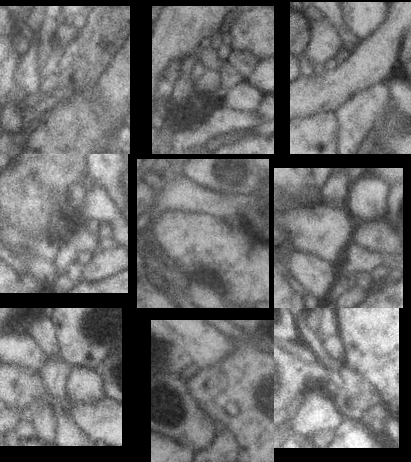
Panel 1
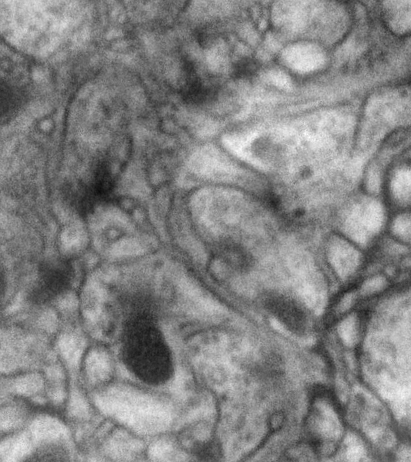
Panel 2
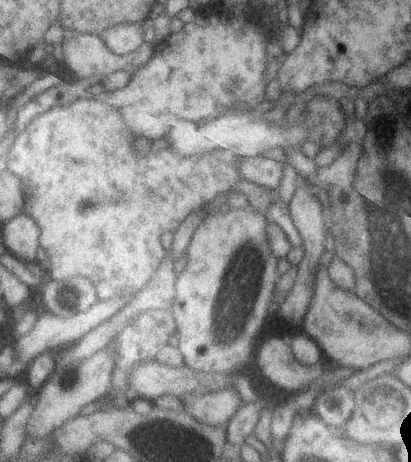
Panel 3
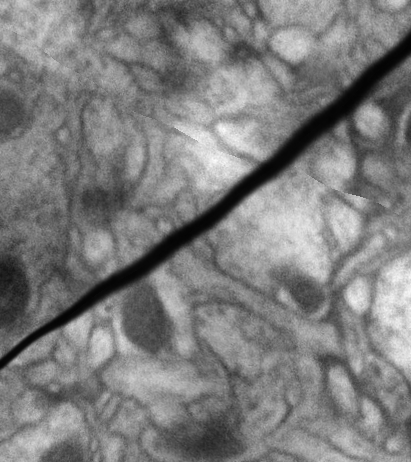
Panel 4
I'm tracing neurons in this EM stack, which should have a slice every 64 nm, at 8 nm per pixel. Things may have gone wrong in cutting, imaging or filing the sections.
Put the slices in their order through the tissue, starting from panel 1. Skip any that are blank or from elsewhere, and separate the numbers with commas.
1, 2, 4, 3

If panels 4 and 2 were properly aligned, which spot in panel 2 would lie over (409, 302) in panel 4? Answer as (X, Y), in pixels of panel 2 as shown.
(400, 338)

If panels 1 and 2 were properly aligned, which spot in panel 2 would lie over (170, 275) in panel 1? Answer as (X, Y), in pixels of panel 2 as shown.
(195, 244)

